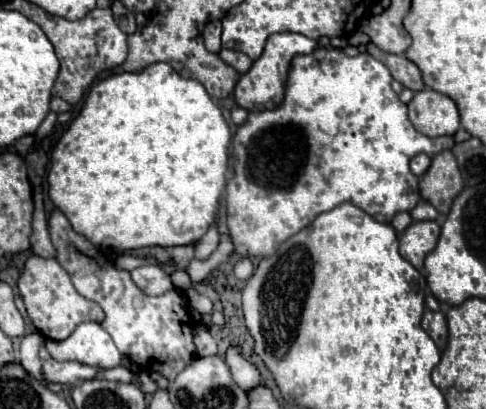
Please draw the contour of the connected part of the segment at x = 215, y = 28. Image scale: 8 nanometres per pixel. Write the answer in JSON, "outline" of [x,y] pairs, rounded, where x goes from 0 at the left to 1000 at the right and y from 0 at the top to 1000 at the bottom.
{"outline":[[[444,49],[444,54],[432,54],[424,68],[420,68],[420,108],[432,127],[449,127],[457,117],[457,103],[453,103],[453,83],[457,83],[457,59]]]}

